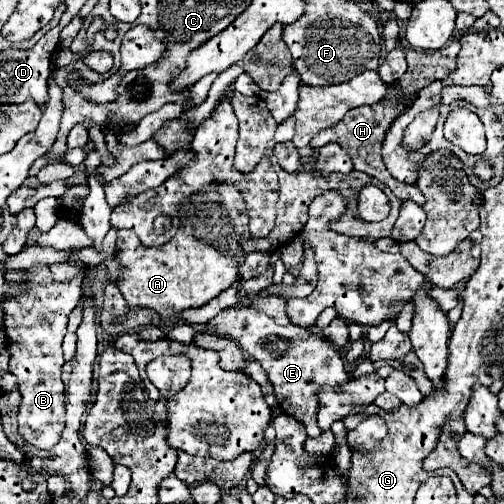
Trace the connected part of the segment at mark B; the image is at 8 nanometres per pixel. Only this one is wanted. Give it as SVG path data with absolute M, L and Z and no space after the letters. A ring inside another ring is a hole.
M110 230L102 240L100 250L88 248L88 250L80 250L78 254L76 252L72 254L68 262L81 263L85 270L76 274L70 282L54 282L50 268L46 264L32 266L26 272L8 270L4 274L6 282L28 286L26 292L6 298L2 302L2 310L4 310L4 332L8 338L8 352L10 352L8 370L18 378L18 390L22 394L22 404L18 412L20 434L28 444L36 448L48 450L56 446L66 424L64 384L60 380L62 366L64 366L62 338L66 334L70 312L82 300L82 294L84 294L82 280L87 270L100 266L106 258L112 258L114 254L116 254L116 230Z

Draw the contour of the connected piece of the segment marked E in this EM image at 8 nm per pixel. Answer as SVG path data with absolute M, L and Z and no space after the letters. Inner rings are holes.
M268 298L256 300L248 306L234 306L222 310L214 320L208 322L208 330L216 336L228 336L236 340L254 360L258 360L270 376L278 406L284 410L284 414L298 418L310 438L316 438L320 436L320 428L316 424L316 390L326 386L340 386L342 378L348 378L340 352L332 344L328 344L328 340L312 334L308 328L294 326L286 316L286 302L264 300Z

